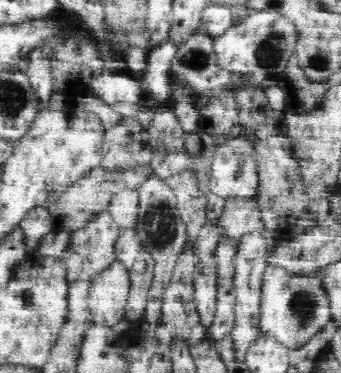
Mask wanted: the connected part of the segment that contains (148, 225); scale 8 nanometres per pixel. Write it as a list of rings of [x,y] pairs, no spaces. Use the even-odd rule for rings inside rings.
[[[153,175],[145,179],[136,192],[139,197],[136,233],[141,240],[144,252],[149,253],[154,261],[153,279],[144,310],[144,320],[147,322],[147,327],[154,327],[162,313],[162,298],[165,289],[173,277],[181,254],[185,252],[185,248],[195,250],[195,241],[189,243],[189,235],[179,212],[177,198],[163,179]]]

